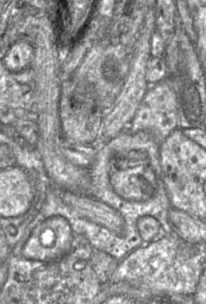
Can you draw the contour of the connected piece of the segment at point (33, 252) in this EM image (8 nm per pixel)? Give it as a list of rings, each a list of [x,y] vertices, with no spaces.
[[[56,215],[36,225],[22,254],[26,259],[51,263],[65,256],[71,247],[73,231],[69,221]]]

